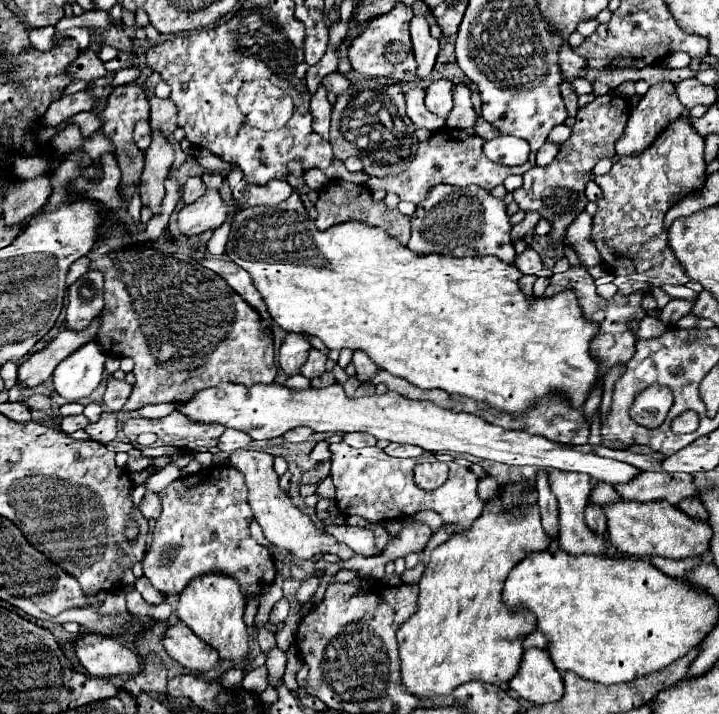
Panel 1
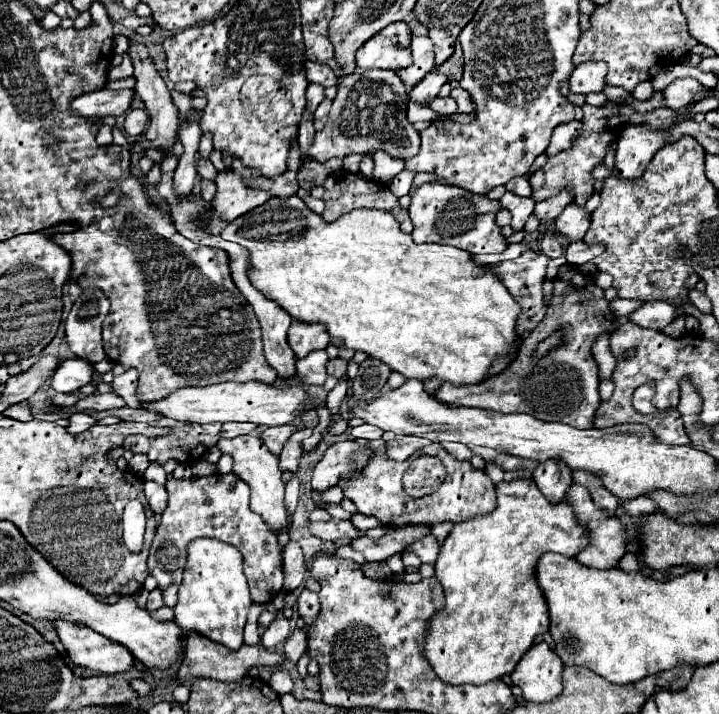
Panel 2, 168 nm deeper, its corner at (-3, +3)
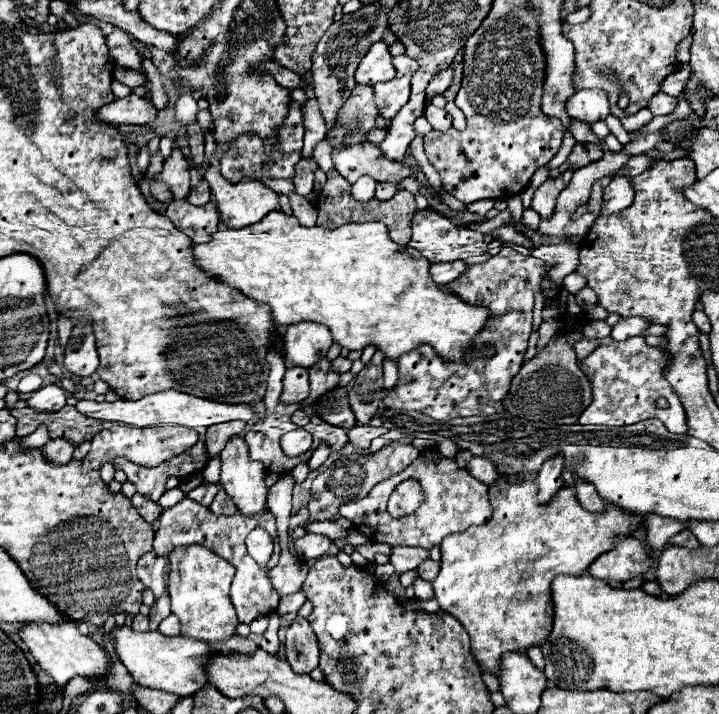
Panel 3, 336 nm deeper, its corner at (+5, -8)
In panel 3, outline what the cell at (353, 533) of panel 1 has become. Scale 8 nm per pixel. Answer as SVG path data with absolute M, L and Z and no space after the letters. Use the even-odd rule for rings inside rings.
M305 534L301 538L293 540L293 548L301 560L313 560L319 556L325 556L329 552L331 540L321 534Z

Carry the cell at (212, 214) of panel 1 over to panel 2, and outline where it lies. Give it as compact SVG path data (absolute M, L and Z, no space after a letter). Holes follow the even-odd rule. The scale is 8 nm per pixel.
M221 171L215 179L217 195L213 199L213 211L227 223L235 221L239 215L263 205L273 197L273 193L263 189L251 189L245 185L243 177L235 171Z

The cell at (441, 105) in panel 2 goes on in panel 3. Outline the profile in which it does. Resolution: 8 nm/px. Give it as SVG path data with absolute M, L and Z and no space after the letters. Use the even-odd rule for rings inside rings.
M429 104L425 108L425 118L433 126L433 130L447 130L447 128L451 128L451 116L447 114L445 108L435 108L433 104Z

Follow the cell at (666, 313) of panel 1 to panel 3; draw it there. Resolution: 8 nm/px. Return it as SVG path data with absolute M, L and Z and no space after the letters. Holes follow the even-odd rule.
M631 316L631 318L621 318L611 332L613 340L627 340L631 336L641 336L643 330L649 326L651 322L643 316Z

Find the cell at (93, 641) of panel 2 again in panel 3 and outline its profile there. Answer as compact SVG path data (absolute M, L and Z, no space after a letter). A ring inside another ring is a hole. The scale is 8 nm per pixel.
M31 622L21 628L21 638L29 646L33 658L39 662L39 666L53 676L53 680L59 686L65 686L71 678L83 676L83 678L101 678L111 668L111 658L107 652L91 638L79 634L75 624L47 624L47 622Z

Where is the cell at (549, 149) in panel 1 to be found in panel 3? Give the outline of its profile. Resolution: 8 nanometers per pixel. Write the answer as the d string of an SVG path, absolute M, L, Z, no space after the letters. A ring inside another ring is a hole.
M520 195L511 196L507 199L508 207L507 209L510 211L512 215L512 221L517 224L519 227L525 227L522 223L522 213L523 213L523 205Z

